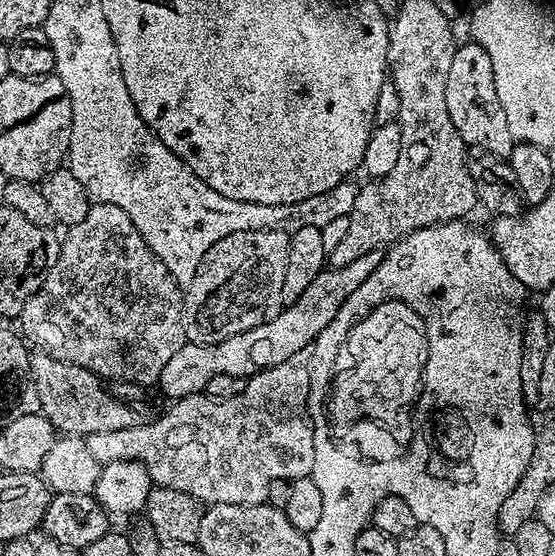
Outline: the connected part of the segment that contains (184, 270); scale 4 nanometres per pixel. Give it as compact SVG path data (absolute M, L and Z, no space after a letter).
M74 16L74 20L63 24L46 20L44 27L48 42L52 42L54 72L63 79L65 95L72 106L74 129L68 155L70 172L80 178L91 201L120 206L132 218L154 257L162 262L180 286L189 286L193 282L204 254L208 254L208 250L212 250L220 238L228 238L228 234L240 234L244 230L276 230L289 234L304 230L304 226L322 229L336 218L349 216L356 206L359 185L353 184L350 178L341 180L332 186L332 190L324 190L324 194L312 194L312 198L294 200L291 204L240 202L236 198L224 198L224 194L212 190L208 182L200 179L176 153L168 150L168 146L164 146L164 142L143 122L124 82L120 54L104 16L94 16L94 20L90 20L90 16Z

